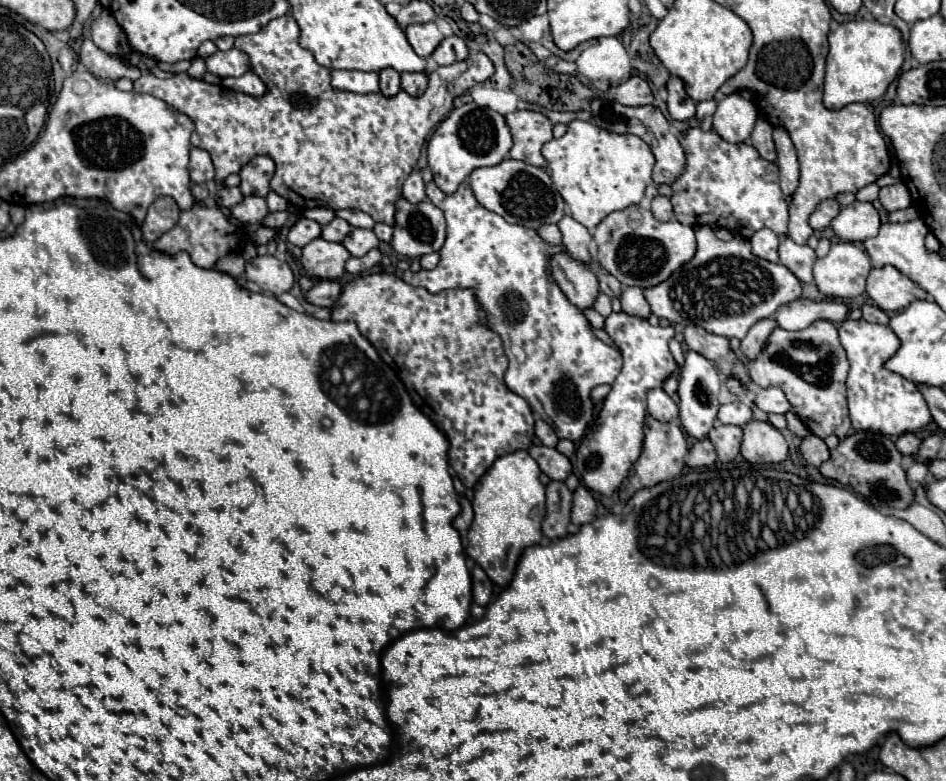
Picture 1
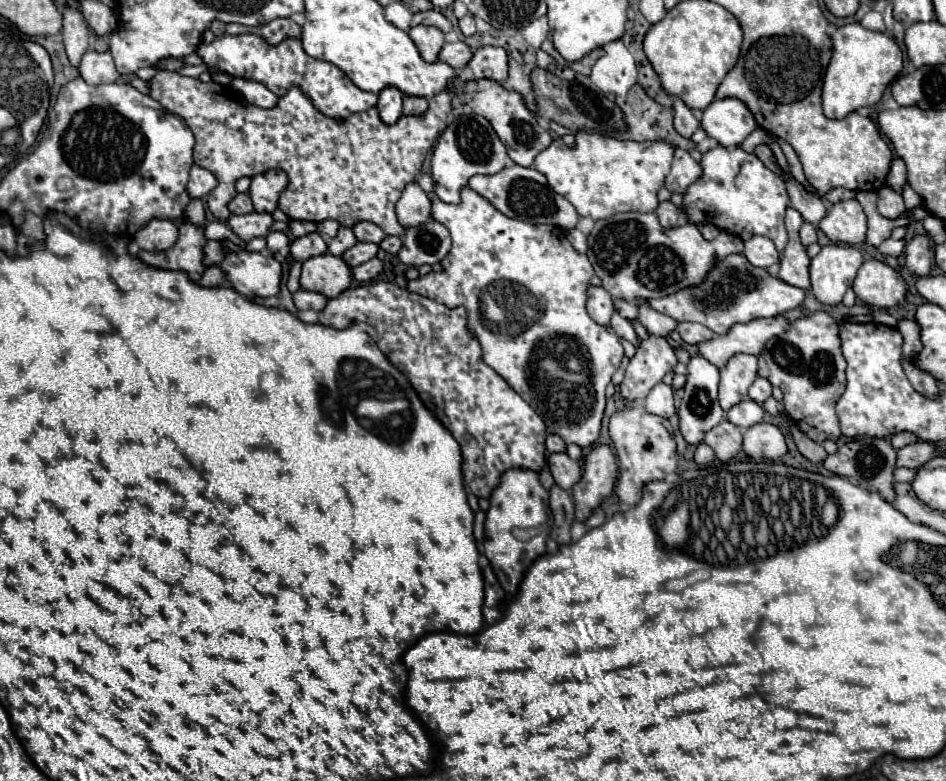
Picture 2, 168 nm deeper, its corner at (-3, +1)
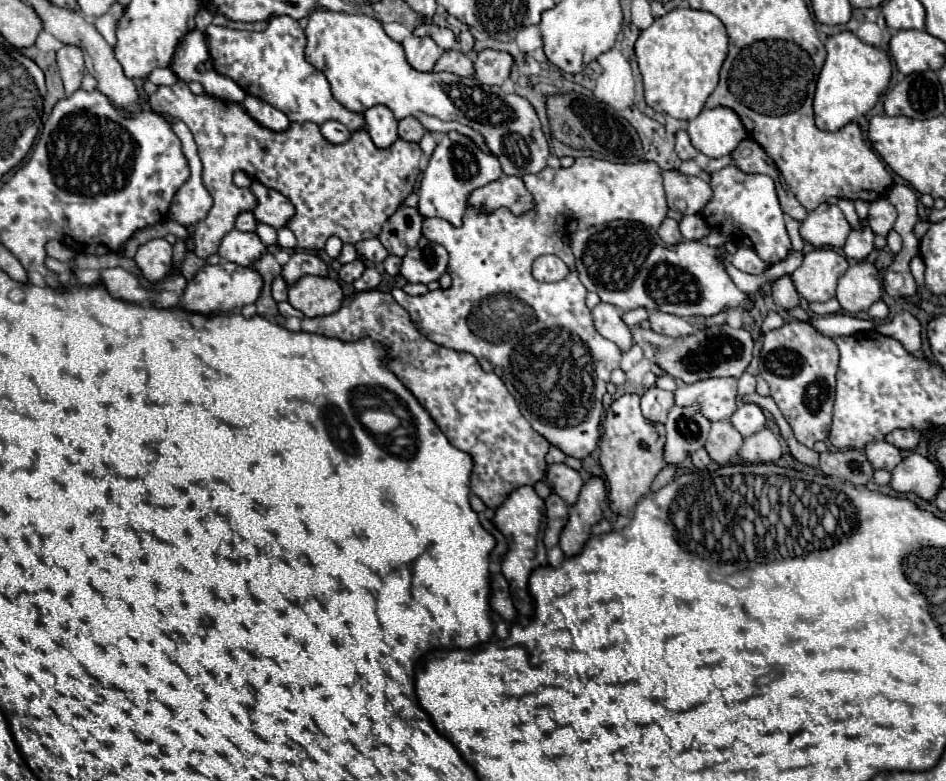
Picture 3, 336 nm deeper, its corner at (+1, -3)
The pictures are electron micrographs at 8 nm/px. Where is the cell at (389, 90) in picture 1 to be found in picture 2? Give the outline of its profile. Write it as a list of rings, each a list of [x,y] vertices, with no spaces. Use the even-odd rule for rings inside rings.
[[[388,86],[386,90],[382,90],[378,100],[378,110],[380,110],[380,118],[386,124],[396,122],[402,116],[402,92],[394,86]]]

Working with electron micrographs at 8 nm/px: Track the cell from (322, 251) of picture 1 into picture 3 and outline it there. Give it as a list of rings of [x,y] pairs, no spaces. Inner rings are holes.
[[[304,276],[288,290],[288,302],[306,318],[334,314],[342,304],[342,290],[332,278]]]

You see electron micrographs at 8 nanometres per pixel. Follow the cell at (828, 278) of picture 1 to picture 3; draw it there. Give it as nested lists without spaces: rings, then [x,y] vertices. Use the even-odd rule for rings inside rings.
[[[812,250],[804,254],[802,264],[790,274],[798,294],[808,302],[826,302],[834,298],[836,282],[846,272],[848,262],[836,250]]]

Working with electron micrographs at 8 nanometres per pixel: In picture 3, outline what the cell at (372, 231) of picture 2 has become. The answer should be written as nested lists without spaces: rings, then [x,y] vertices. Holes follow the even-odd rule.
[[[370,238],[370,240],[362,240],[356,244],[356,250],[360,256],[372,260],[374,264],[382,264],[388,258],[386,248],[378,242],[378,238]]]

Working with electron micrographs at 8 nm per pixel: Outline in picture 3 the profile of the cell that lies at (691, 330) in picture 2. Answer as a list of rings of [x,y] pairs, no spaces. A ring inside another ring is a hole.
[[[650,312],[648,316],[648,322],[652,326],[654,332],[658,334],[666,334],[666,336],[686,336],[686,334],[692,334],[694,328],[684,320],[684,318],[678,318],[678,316],[670,316],[670,314],[664,314],[664,312]]]

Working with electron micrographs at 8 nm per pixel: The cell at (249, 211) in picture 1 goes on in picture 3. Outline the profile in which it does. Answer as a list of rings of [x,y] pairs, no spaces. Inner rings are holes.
[[[230,230],[220,244],[218,256],[234,262],[238,266],[250,266],[254,256],[262,256],[266,252],[266,246],[258,240],[256,232],[240,232],[240,230]]]

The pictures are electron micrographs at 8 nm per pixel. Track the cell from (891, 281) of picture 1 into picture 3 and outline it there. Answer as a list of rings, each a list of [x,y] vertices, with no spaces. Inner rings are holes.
[[[856,262],[840,278],[836,286],[836,300],[844,312],[856,314],[868,310],[882,296],[882,282],[878,270],[870,262]]]

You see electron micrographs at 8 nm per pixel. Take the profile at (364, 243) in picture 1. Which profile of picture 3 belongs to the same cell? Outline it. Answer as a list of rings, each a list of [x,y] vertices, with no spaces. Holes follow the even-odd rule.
[[[354,260],[354,262],[350,262],[350,264],[344,264],[344,266],[338,270],[338,276],[340,276],[340,280],[352,284],[354,280],[358,280],[358,278],[362,276],[364,268],[366,268],[366,266],[364,266],[360,260]]]

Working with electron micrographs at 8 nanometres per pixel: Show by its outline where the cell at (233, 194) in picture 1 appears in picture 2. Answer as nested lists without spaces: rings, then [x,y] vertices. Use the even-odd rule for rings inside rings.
[[[236,194],[230,204],[228,204],[230,212],[232,214],[248,214],[248,212],[254,212],[254,206],[252,206],[252,200],[248,194]]]

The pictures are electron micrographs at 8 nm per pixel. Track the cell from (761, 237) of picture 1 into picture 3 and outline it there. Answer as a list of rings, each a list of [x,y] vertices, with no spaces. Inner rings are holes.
[[[746,246],[738,248],[738,252],[732,256],[732,264],[746,274],[762,274],[766,268],[766,262],[762,262],[758,254],[754,254],[754,250]]]

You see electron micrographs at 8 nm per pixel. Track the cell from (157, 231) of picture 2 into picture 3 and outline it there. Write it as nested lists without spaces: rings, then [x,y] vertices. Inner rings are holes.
[[[156,238],[140,246],[134,256],[138,268],[148,282],[160,282],[172,270],[172,246],[164,238]]]

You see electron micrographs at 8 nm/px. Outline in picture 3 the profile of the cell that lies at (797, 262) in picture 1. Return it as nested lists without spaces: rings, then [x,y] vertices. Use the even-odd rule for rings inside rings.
[[[782,276],[774,282],[772,298],[774,298],[774,304],[784,308],[784,310],[792,310],[800,304],[800,296],[794,290],[794,284],[790,282],[790,276]]]

